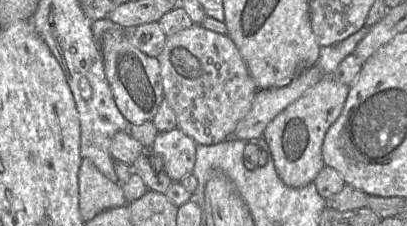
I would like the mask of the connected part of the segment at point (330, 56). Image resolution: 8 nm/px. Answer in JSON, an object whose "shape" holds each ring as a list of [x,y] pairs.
{"shape":[[[362,27],[355,34],[331,46],[320,47],[317,65],[326,76],[332,76],[339,64],[354,53],[356,46],[367,35],[371,27]]]}

